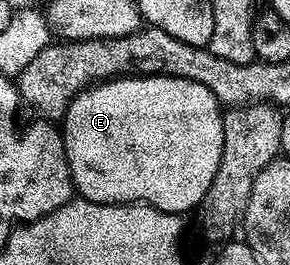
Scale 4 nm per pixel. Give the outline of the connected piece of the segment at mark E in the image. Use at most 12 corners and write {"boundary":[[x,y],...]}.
{"boundary":[[176,76],[83,89],[61,121],[74,191],[198,209],[223,114]]}

